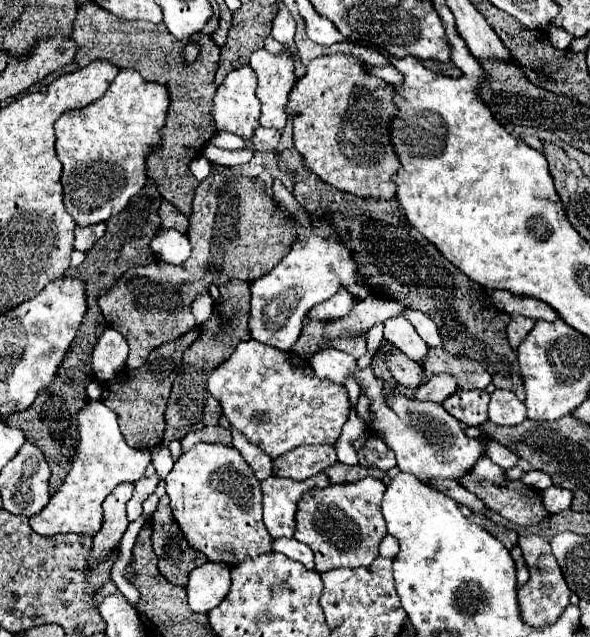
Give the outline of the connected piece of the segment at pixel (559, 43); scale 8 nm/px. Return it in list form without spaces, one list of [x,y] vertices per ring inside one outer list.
[[[554,25],[548,27],[548,37],[550,37],[550,43],[552,43],[556,49],[568,49],[568,45],[570,45],[570,41],[572,41],[572,35],[570,35],[570,33],[566,33],[564,29],[554,27]]]

